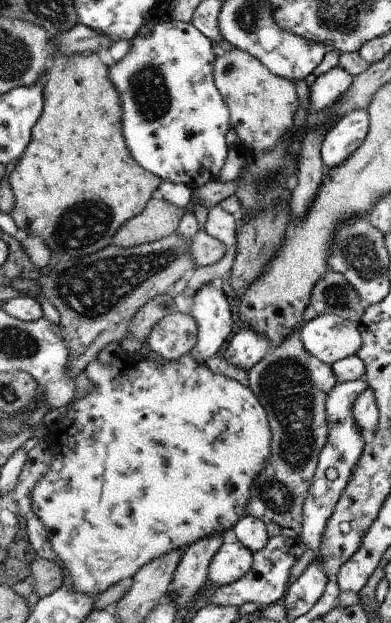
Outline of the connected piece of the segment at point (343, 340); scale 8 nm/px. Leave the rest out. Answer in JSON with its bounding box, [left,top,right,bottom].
[298,314,362,366]

